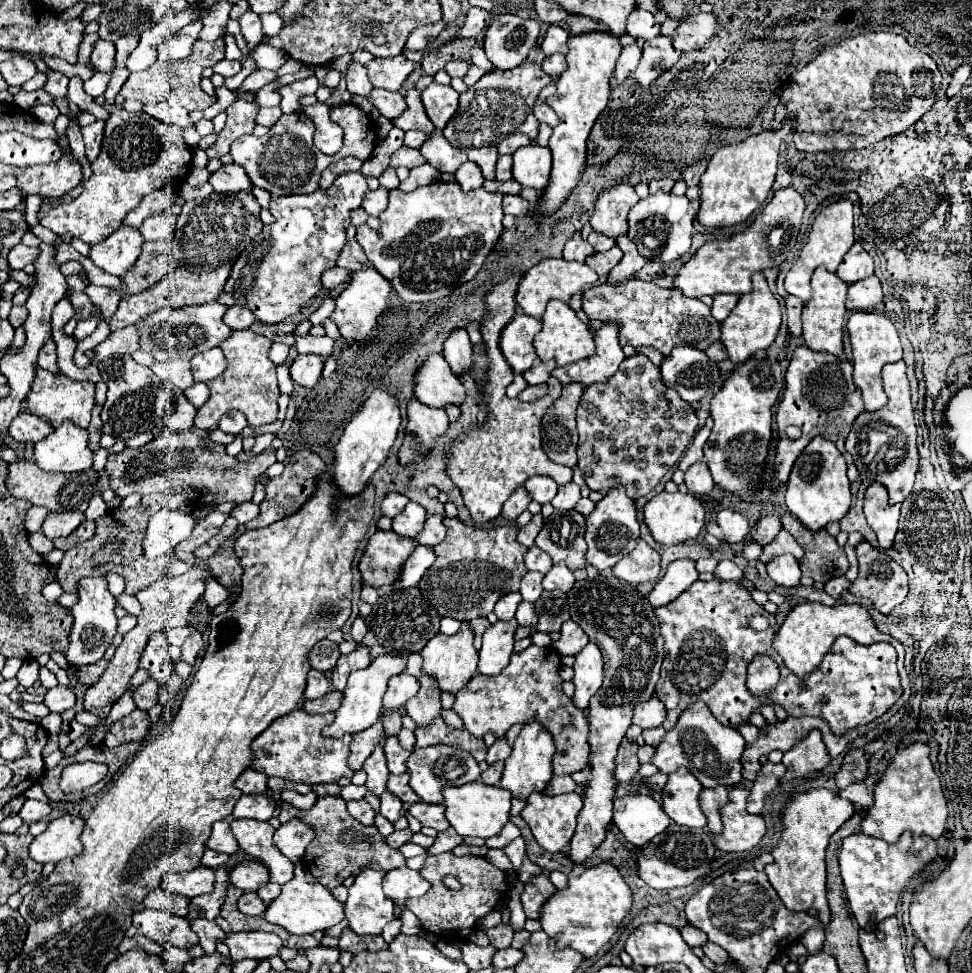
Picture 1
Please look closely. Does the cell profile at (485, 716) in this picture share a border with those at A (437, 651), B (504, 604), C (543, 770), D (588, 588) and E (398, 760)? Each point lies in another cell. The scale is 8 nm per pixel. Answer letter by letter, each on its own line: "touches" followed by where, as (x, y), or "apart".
A: touches (466, 683)
B: apart
C: touches (552, 738)
D: touches (587, 739)
E: apart

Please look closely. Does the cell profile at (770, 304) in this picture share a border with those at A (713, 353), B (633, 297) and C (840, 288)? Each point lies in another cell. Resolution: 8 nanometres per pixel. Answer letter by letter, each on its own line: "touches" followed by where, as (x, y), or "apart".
A: touches (724, 347)
B: touches (720, 330)
C: apart

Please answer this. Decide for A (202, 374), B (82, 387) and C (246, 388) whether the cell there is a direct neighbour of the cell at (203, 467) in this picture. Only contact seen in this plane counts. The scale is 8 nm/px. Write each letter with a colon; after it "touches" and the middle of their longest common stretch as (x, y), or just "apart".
A: apart
B: apart
C: touches (200, 428)

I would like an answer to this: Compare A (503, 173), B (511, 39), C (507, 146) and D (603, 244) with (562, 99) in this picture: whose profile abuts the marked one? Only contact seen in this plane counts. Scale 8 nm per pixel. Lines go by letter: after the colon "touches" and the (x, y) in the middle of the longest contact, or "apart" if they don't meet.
A: apart
B: apart
C: apart
D: apart

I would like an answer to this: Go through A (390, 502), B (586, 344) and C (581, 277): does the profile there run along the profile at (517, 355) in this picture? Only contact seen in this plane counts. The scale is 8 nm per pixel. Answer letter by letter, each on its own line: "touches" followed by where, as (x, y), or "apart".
A: apart
B: touches (533, 340)
C: touches (529, 314)

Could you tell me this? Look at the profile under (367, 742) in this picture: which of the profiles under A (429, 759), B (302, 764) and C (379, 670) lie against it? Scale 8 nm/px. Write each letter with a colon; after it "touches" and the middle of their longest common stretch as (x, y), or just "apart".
A: apart
B: touches (348, 755)
C: touches (366, 728)

